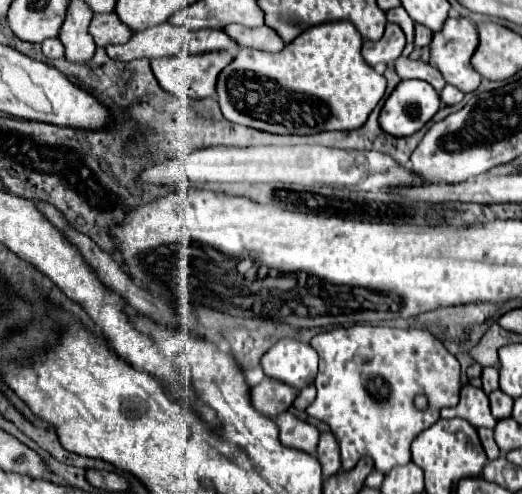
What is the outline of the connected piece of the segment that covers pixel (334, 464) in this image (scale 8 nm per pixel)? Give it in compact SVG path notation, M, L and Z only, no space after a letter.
M324 432L320 436L320 444L318 444L318 460L322 464L322 472L328 478L330 474L340 472L342 462L340 462L340 448L338 448L338 440L332 432Z

